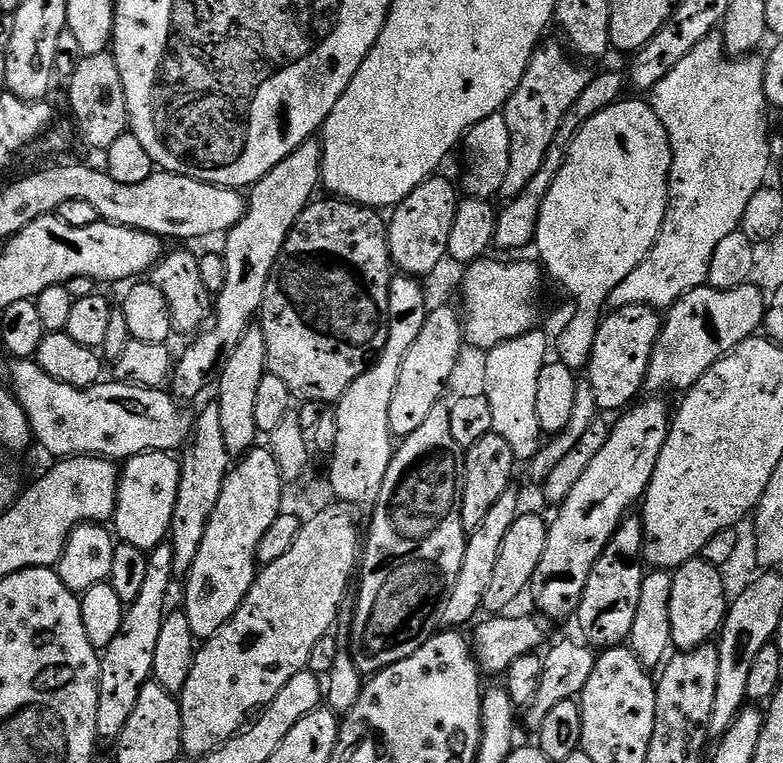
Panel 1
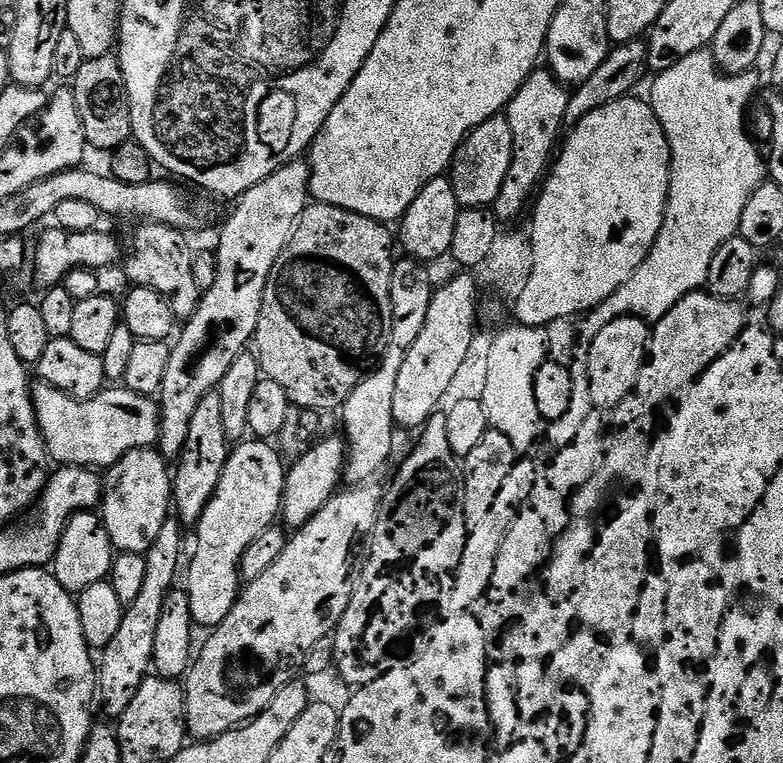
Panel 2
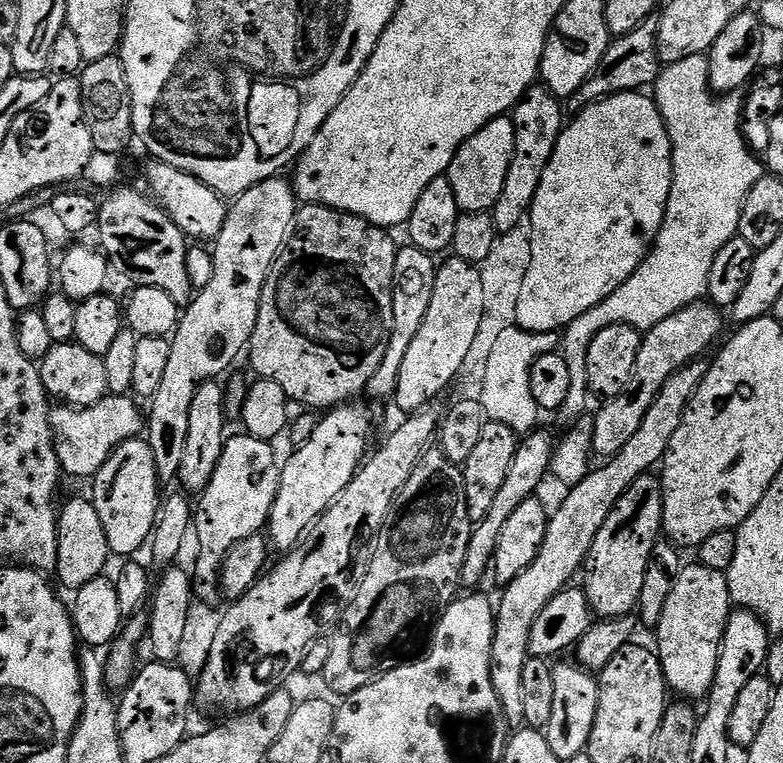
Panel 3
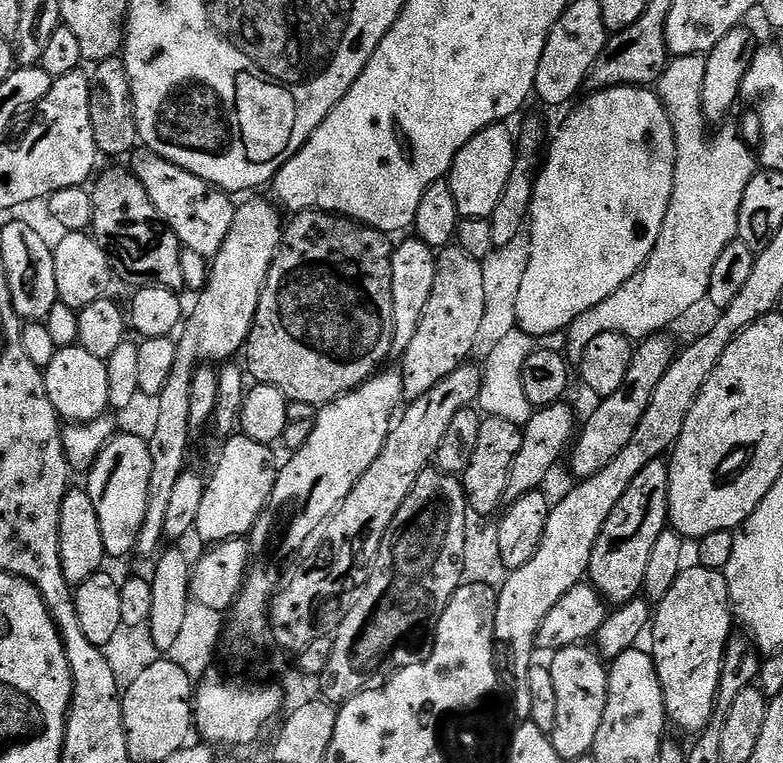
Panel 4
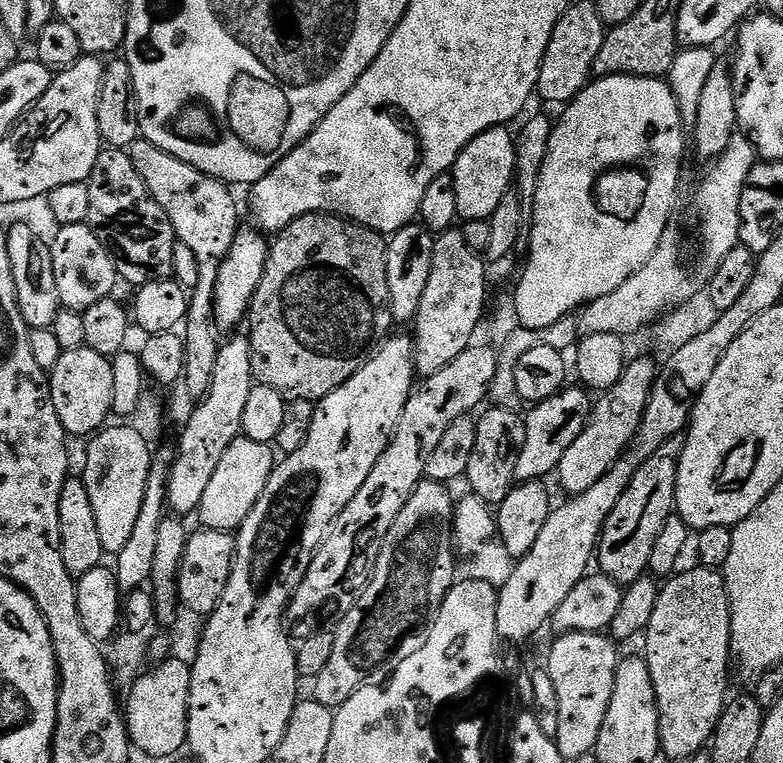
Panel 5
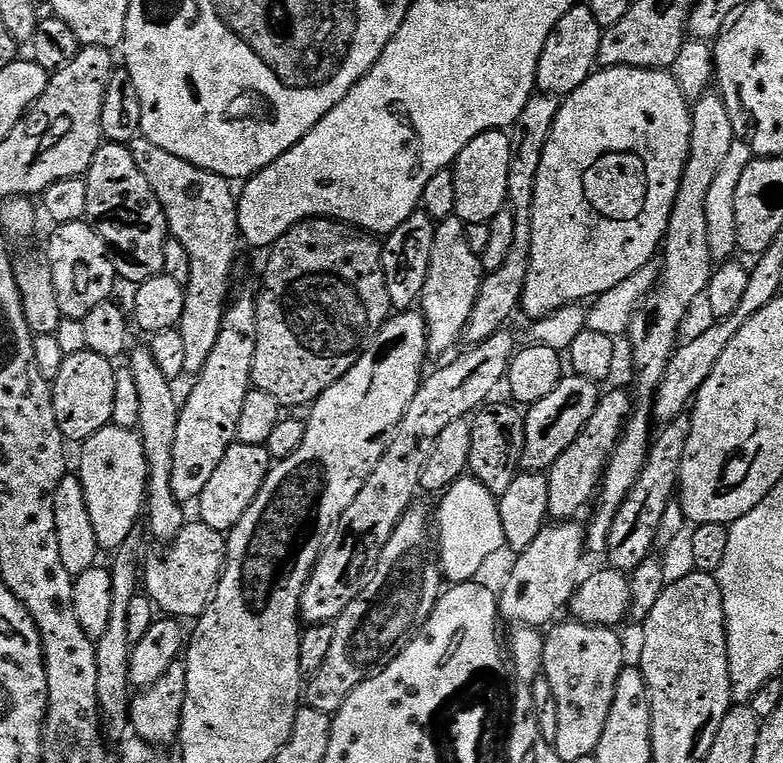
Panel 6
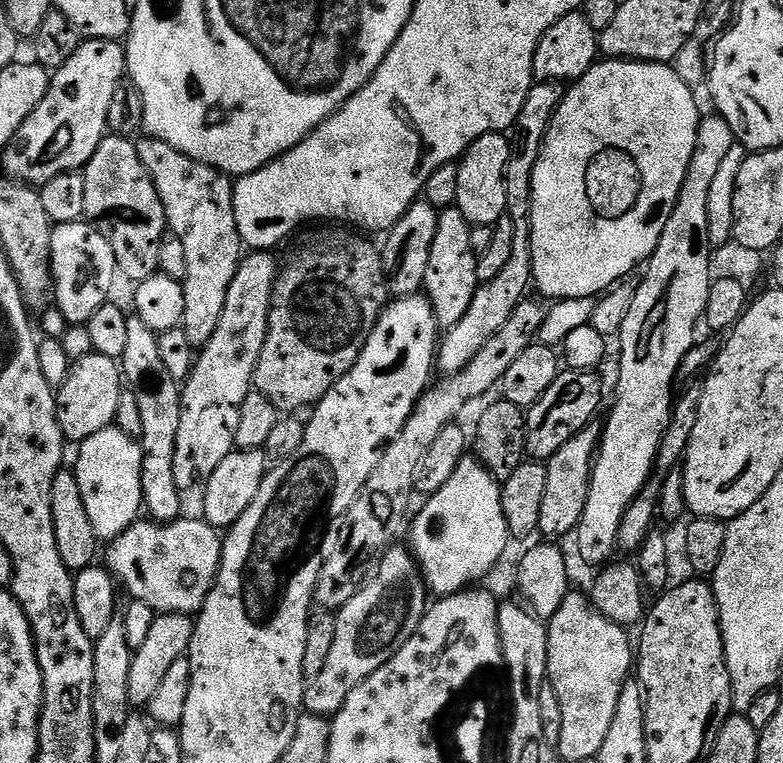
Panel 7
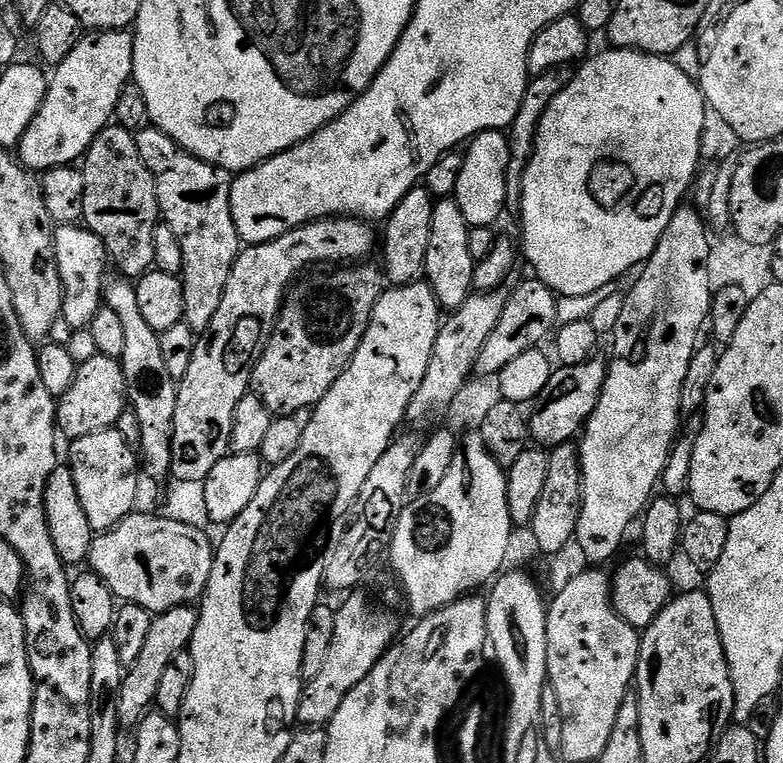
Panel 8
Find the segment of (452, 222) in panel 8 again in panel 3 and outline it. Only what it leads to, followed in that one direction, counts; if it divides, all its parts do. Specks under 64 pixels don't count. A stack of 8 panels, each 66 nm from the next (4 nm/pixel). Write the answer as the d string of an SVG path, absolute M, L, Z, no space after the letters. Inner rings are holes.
M449 258L437 267L434 298L430 298L426 318L422 318L422 330L418 330L414 342L410 342L406 358L402 358L402 366L398 370L394 403L404 414L427 409L435 396L455 385L462 362L466 362L466 353L478 335L478 325L482 323L482 298L485 294L477 265Z

